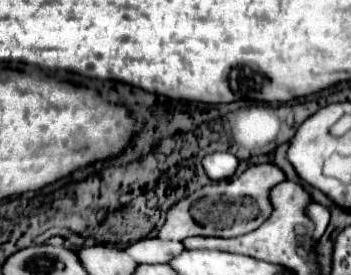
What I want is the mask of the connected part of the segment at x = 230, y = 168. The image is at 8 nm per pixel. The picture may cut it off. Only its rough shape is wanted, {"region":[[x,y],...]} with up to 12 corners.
{"region":[[212,153],[202,165],[212,181],[230,179],[238,159],[232,153]]}

